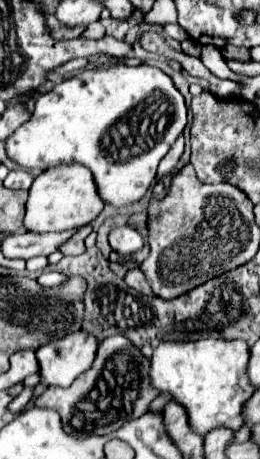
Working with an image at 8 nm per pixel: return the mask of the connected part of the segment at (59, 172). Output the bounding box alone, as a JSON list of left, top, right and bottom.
[24,164,104,232]

